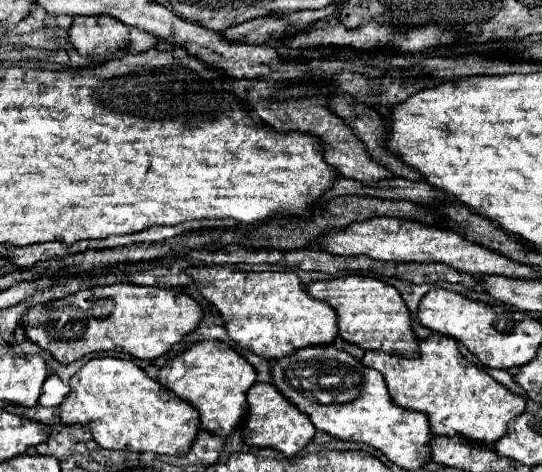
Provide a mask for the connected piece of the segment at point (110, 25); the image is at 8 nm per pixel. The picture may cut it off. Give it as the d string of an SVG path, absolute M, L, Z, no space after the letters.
M77 16L69 28L69 38L83 58L115 58L127 48L129 26L111 16Z

